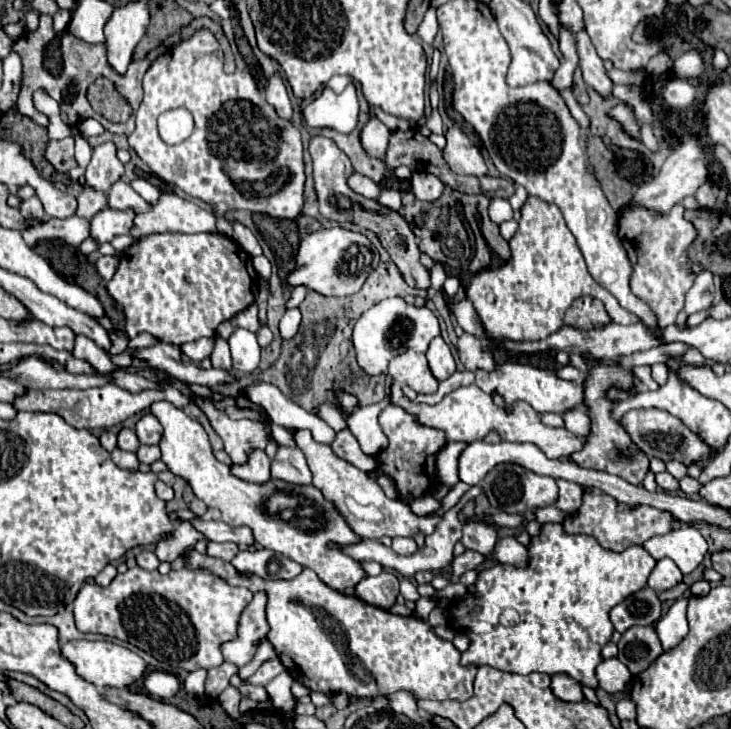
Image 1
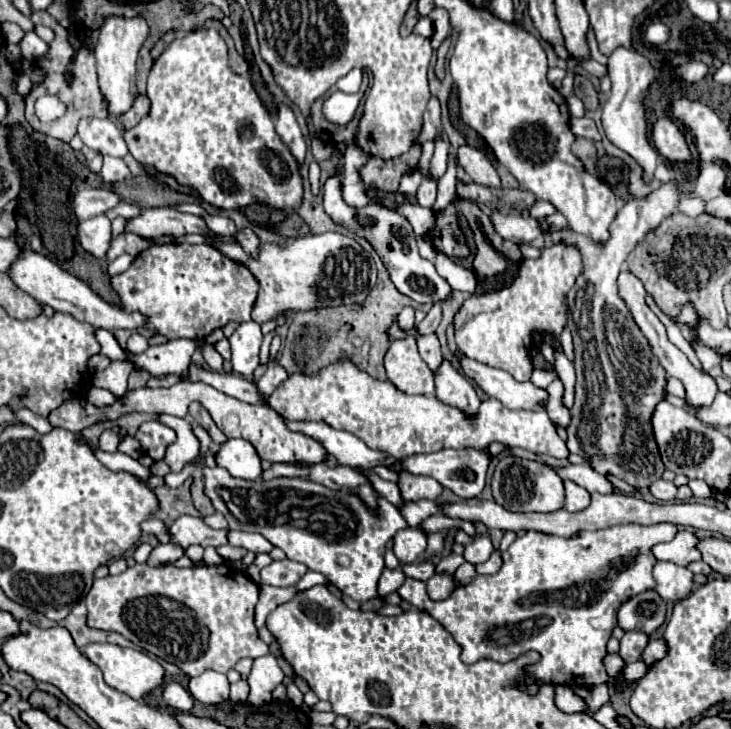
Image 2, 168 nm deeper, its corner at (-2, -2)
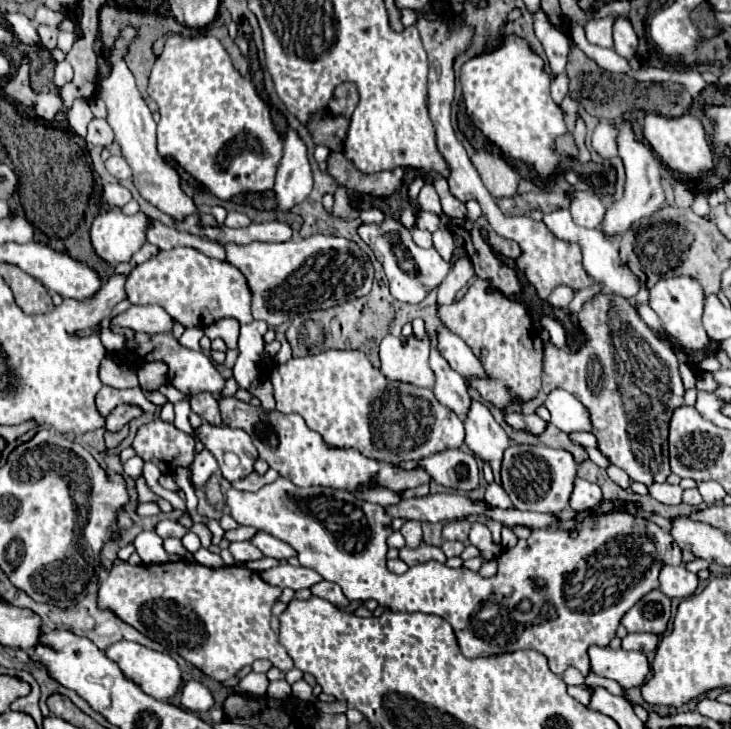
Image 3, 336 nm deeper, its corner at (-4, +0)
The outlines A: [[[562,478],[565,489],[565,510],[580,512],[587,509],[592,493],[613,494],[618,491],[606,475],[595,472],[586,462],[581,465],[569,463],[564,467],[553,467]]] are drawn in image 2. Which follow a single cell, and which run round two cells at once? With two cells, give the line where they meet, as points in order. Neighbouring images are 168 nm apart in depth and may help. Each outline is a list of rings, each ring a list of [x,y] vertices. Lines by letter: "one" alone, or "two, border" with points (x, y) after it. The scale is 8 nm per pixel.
A: two, border (562, 480), (569, 479), (574, 481), (590, 495)

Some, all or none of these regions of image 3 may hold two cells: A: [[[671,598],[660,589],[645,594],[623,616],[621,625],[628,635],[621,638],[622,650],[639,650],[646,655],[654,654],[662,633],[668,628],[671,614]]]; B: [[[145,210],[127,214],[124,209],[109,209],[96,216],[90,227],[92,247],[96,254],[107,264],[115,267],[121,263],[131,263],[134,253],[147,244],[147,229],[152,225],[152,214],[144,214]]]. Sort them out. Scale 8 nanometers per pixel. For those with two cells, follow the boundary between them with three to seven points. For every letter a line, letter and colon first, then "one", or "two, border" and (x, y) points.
A: two, border (628, 633), (651, 632), (659, 636)
B: one

